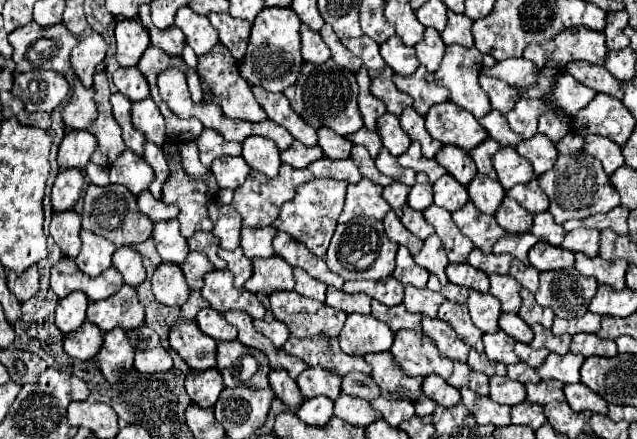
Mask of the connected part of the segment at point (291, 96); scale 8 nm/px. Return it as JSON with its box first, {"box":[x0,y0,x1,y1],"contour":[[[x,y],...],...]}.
{"box":[285,59,363,135],"contour":[[[333,59],[325,65],[303,63],[303,71],[297,77],[297,83],[285,91],[285,97],[291,101],[295,113],[299,113],[313,129],[329,127],[339,135],[349,135],[363,127],[363,119],[357,109],[357,81],[355,75],[339,67]]]}

